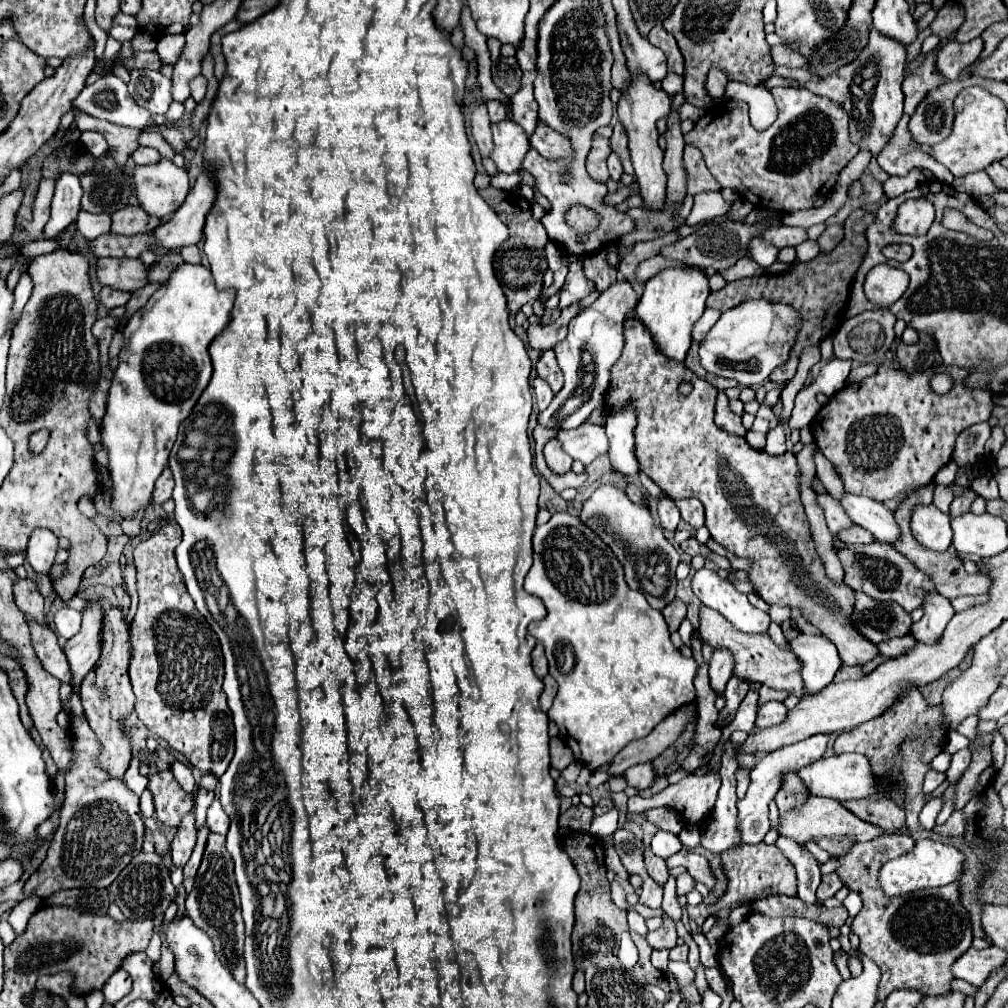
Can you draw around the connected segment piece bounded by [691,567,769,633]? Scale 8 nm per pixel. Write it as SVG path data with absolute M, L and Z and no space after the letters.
M699 569L693 575L691 587L703 605L719 611L739 631L765 633L769 629L769 615L755 609L747 595L739 593L731 581L723 581L715 571Z

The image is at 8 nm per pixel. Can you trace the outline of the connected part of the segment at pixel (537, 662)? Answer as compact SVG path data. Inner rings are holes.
M537 643L533 649L533 671L539 679L543 679L547 675L547 659L545 659L541 643Z

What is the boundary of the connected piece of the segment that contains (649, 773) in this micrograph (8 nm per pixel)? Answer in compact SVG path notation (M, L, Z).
M643 763L643 765L633 765L629 767L625 773L623 773L627 785L635 787L635 789L645 789L653 783L655 779L655 773L653 773L653 767L649 763Z

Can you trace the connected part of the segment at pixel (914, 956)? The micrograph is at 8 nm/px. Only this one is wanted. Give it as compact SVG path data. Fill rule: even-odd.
M881 835L865 843L853 843L847 853L843 853L841 857L833 857L839 863L835 873L839 875L843 885L859 893L859 897L863 899L863 909L855 915L851 929L861 939L859 951L865 953L869 959L873 959L881 969L881 983L877 989L879 1001L883 1001L895 989L917 989L923 995L949 993L949 983L953 979L949 967L959 955L963 955L971 947L971 939L973 939L969 913L963 909L959 901L957 883L945 885L943 889L921 889L917 893L907 893L905 897L885 897L881 893L881 887L877 885L877 873L881 865L907 853L909 849L913 849L913 845L915 841L909 835Z

